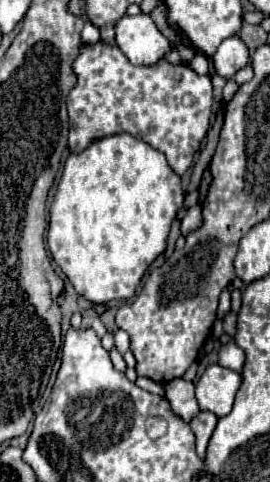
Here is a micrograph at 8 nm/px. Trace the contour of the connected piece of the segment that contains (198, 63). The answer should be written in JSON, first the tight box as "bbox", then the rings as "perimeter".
{"bbox":[188,53,210,75],"perimeter":[[[196,53],[196,57],[188,63],[198,75],[208,75],[208,71],[210,71],[210,63],[208,63],[208,57],[204,55],[204,53]]]}

